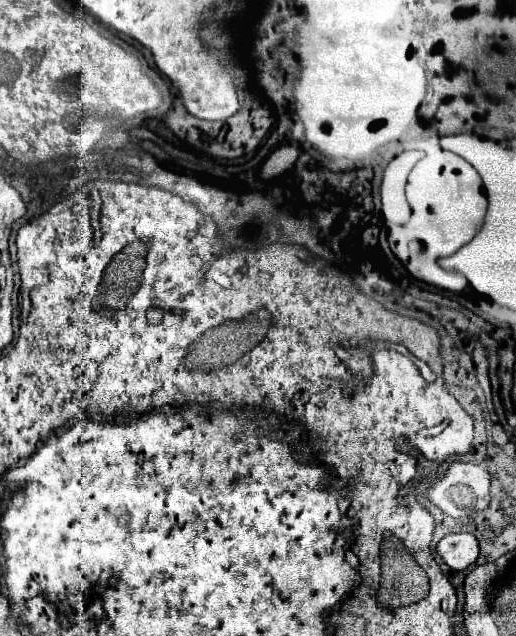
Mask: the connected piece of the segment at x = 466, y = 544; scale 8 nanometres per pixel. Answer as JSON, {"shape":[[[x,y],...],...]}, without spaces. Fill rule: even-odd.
{"shape":[[[448,534],[438,542],[436,552],[452,570],[466,570],[478,558],[478,540],[474,534]]]}

